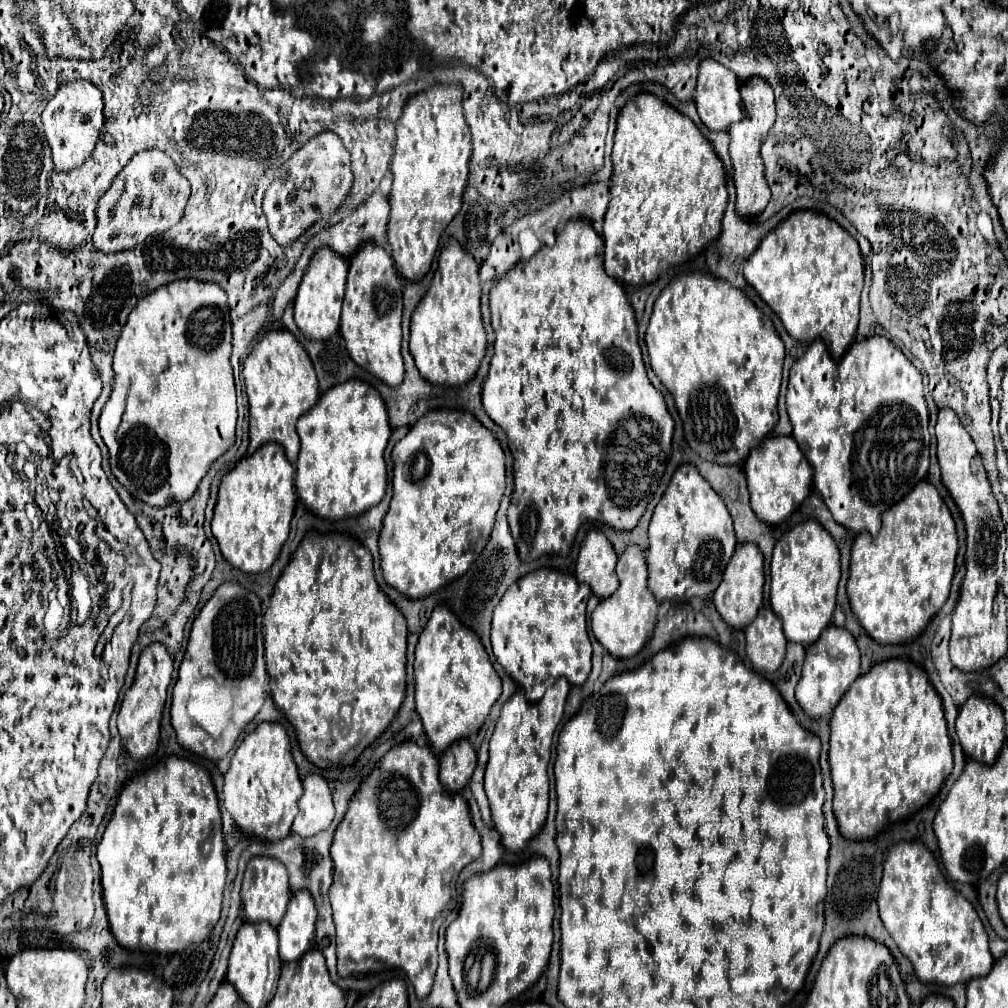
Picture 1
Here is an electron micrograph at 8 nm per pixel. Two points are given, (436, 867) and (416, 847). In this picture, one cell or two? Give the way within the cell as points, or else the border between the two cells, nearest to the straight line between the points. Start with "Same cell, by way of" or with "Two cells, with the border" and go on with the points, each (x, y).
Same cell, by way of (434, 854)

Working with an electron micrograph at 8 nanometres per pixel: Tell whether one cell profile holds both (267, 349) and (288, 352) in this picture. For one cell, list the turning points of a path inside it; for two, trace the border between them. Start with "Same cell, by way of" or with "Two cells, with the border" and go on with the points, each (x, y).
Same cell, by way of (279, 343)

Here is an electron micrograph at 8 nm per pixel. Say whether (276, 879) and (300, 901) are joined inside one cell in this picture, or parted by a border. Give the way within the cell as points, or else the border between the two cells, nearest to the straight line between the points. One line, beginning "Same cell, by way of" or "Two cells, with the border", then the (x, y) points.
Two cells, with the border (277, 929), (277, 927), (280, 925), (280, 922), (282, 921), (282, 918), (285, 916), (286, 908), (289, 904), (290, 896), (292, 893)

